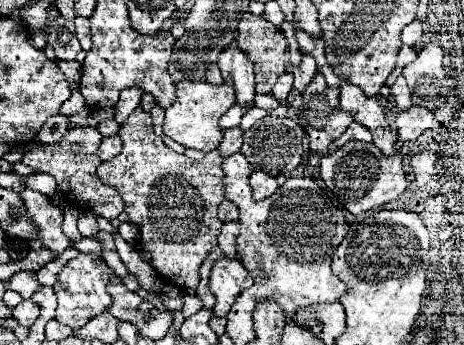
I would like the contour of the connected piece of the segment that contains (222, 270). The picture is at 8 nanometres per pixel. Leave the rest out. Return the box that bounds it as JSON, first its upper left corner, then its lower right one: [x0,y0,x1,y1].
[209,257,253,317]

